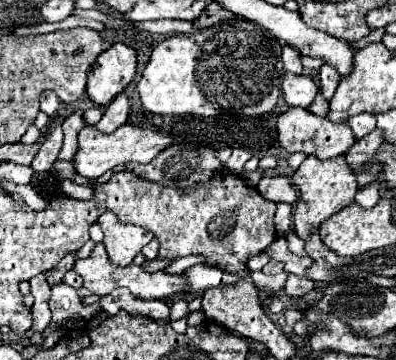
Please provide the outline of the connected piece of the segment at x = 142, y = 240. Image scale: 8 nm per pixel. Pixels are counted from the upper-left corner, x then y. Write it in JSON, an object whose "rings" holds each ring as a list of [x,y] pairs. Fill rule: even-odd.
{"rings":[[[105,212],[99,216],[97,224],[101,226],[105,234],[105,248],[111,258],[111,262],[119,266],[129,266],[133,258],[153,240],[153,232],[141,228],[141,226],[127,226],[117,220],[113,212]]]}

